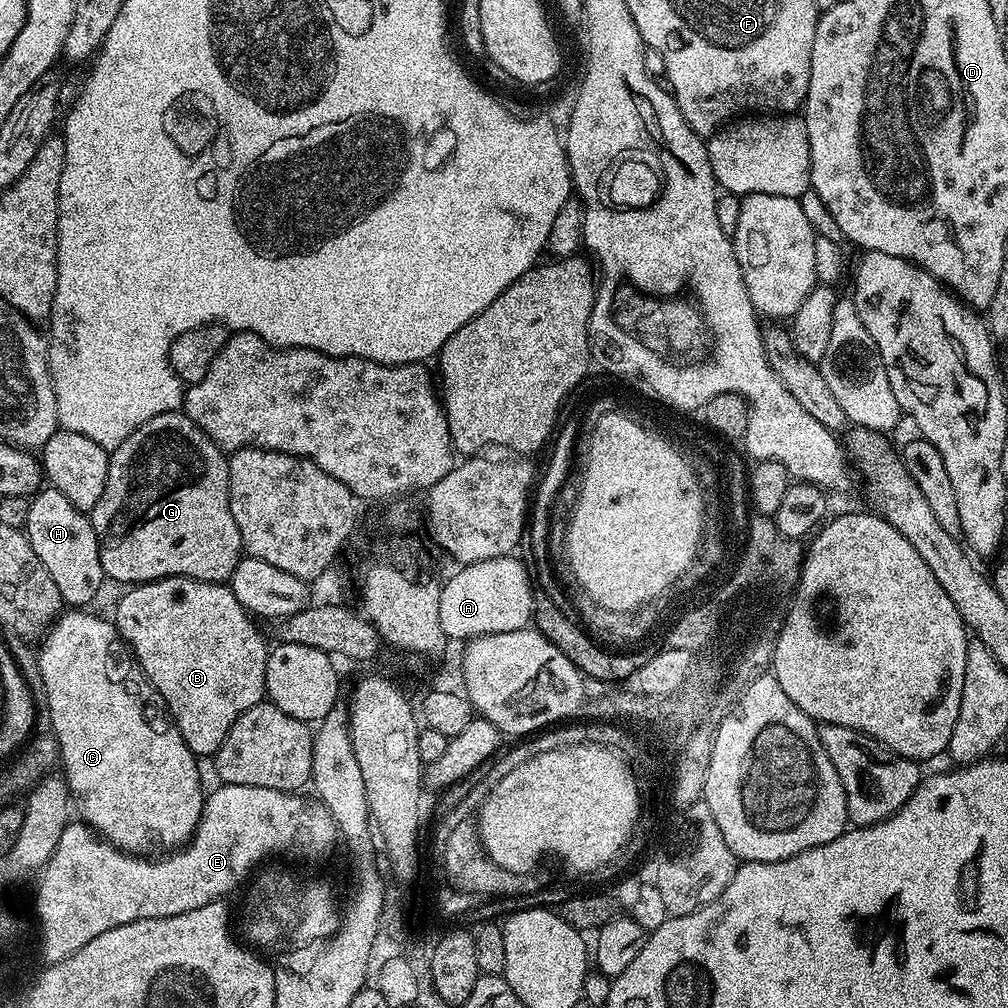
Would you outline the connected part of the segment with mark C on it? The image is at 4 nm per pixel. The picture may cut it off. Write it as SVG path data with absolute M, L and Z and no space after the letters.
M64 610L52 621L47 632L44 633L40 644L40 656L38 663L41 680L44 683L46 702L50 712L52 723L52 735L55 736L60 747L59 763L64 764L62 775L68 781L68 790L71 799L80 807L83 823L95 830L103 839L115 848L123 852L133 854L160 854L165 850L176 850L192 839L194 830L200 821L200 815L204 809L204 798L206 788L200 785L200 768L198 758L188 749L180 731L176 729L176 723L168 714L168 708L163 698L156 693L150 681L144 678L140 671L135 656L132 655L129 647L124 642L123 636L116 630L115 623L111 619L103 620L100 616L88 612L92 610Z

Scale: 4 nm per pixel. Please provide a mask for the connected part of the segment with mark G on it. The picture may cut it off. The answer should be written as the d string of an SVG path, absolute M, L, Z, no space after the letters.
M182 410L158 414L158 418L150 418L150 422L142 422L122 446L111 449L108 457L108 473L106 474L106 490L102 490L102 498L92 507L90 519L94 526L94 534L98 538L98 554L102 558L102 570L109 581L117 580L123 586L148 584L151 580L164 580L168 576L188 576L191 580L209 580L212 584L223 584L231 581L238 562L242 559L244 543L238 534L238 522L234 522L234 514L230 514L230 498L228 497L228 456L219 444L215 444L209 436L205 436L194 421Z

